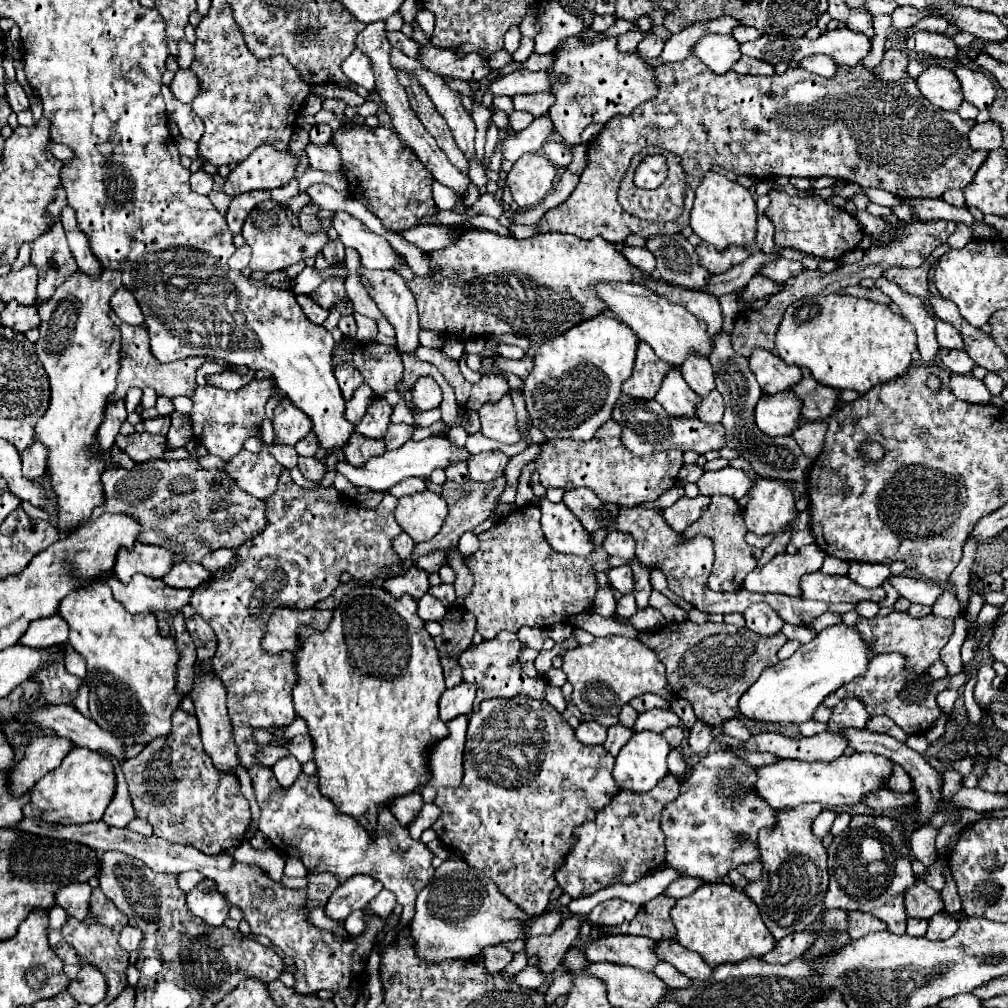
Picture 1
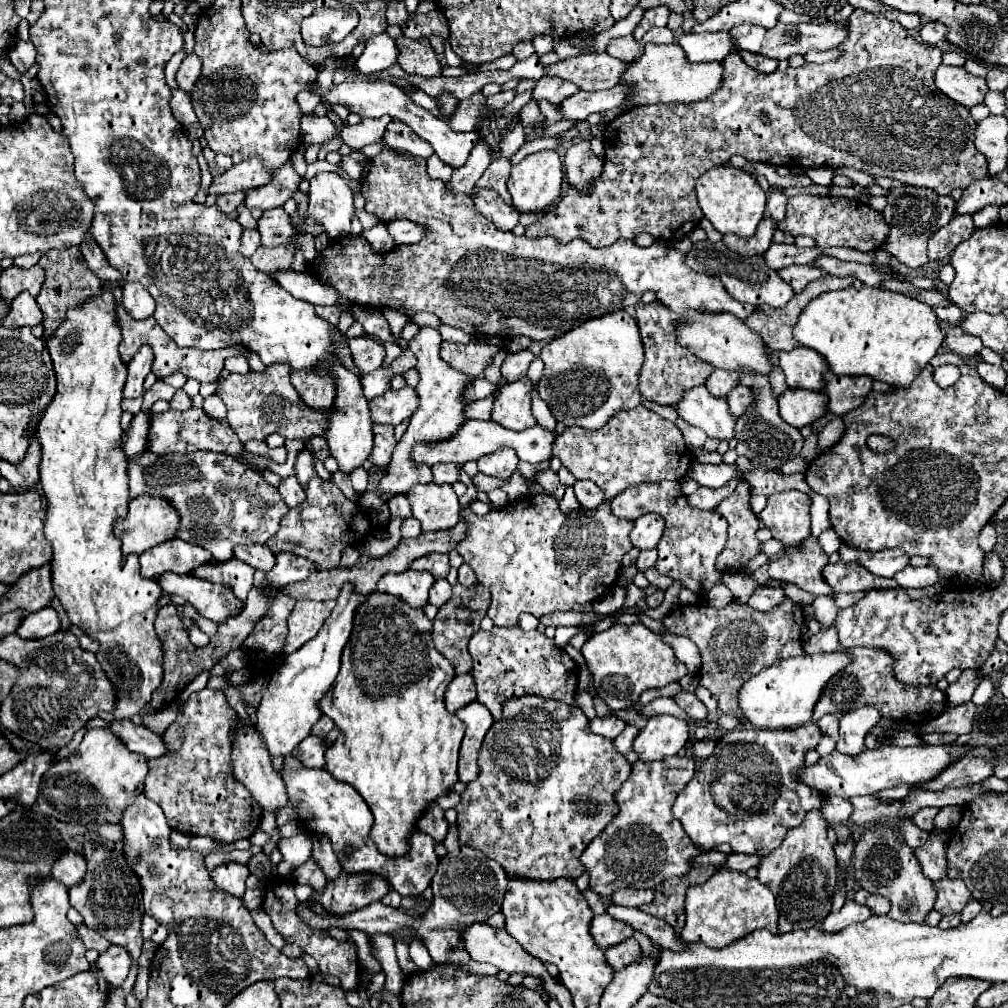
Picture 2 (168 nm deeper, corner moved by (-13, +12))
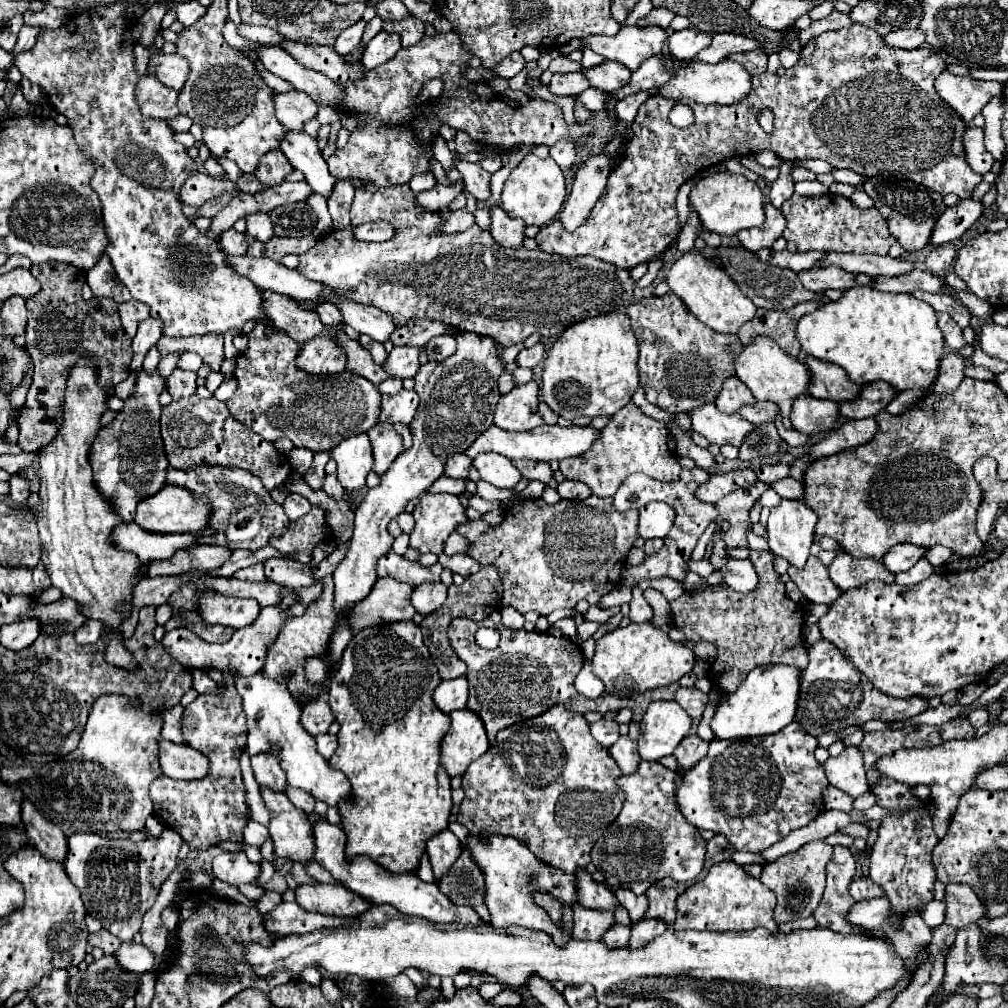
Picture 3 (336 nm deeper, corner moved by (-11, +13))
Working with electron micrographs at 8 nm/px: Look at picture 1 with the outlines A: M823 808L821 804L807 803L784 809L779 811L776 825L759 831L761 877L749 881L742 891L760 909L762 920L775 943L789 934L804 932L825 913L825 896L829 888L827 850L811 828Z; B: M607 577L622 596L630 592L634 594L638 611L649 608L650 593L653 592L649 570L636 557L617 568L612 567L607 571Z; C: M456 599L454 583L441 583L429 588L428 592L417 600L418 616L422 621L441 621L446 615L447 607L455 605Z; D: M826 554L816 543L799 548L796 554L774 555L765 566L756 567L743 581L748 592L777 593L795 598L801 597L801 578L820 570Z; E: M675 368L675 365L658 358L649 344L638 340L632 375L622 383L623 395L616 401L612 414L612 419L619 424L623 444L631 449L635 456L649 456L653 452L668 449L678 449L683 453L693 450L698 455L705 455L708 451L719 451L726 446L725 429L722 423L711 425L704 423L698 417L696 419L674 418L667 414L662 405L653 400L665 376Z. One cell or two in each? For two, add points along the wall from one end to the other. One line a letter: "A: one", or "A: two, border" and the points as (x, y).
A: one
B: two, border (626, 563), (633, 572), (633, 592)
C: two, border (427, 592), (431, 593), (446, 607)
D: one
E: two, border (623, 394), (626, 393), (641, 399), (652, 399)

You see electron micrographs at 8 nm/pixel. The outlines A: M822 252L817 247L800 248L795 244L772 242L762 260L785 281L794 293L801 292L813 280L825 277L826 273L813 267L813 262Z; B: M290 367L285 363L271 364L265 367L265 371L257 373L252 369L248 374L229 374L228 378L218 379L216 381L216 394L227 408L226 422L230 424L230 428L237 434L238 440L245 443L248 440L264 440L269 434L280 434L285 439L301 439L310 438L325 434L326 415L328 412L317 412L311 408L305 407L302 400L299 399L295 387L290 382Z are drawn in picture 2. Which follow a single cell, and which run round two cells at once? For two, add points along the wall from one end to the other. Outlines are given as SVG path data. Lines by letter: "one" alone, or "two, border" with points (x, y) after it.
A: two, border (812, 265), (791, 264), (775, 270)
B: one

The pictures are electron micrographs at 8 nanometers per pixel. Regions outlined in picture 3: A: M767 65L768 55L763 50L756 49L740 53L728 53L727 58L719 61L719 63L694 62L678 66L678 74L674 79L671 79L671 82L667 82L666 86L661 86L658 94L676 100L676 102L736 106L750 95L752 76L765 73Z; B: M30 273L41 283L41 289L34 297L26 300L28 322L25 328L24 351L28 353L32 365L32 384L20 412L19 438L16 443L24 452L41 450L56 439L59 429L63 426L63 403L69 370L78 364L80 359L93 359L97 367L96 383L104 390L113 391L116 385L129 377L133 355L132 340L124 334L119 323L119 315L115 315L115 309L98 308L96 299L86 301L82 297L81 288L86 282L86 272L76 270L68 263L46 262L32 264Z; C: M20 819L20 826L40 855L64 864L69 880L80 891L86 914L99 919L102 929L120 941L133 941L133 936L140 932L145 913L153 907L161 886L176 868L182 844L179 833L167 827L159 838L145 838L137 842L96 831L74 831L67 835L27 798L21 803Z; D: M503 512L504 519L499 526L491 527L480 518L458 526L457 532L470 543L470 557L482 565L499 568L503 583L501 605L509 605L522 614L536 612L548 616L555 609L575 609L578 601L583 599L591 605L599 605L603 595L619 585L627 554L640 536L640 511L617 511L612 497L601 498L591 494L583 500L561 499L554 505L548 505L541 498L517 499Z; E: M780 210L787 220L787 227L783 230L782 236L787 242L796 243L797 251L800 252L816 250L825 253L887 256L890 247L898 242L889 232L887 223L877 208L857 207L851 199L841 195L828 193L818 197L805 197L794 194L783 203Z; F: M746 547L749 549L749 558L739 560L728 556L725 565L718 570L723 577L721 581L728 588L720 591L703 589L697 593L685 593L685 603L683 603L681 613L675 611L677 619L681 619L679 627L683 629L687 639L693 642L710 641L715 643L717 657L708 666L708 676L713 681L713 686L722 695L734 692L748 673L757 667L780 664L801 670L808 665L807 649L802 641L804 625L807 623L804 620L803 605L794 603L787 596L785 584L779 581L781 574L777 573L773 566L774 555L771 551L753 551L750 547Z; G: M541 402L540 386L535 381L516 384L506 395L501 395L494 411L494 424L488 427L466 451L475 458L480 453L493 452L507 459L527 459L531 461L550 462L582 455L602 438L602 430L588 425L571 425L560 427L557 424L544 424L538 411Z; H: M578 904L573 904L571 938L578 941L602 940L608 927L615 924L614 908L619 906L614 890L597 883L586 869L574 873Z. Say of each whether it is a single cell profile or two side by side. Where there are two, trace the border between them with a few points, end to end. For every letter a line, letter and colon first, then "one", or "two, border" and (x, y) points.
A: two, border (727, 58), (739, 62), (752, 75)
B: one
C: two, border (67, 835), (66, 850), (64, 864)
D: one
E: one
F: two, border (749, 558), (748, 560), (758, 578), (757, 585), (746, 592), (728, 588)
G: two, border (543, 424), (523, 431), (509, 431), (494, 425)
H: two, border (578, 904), (588, 908), (610, 909), (613, 911)

